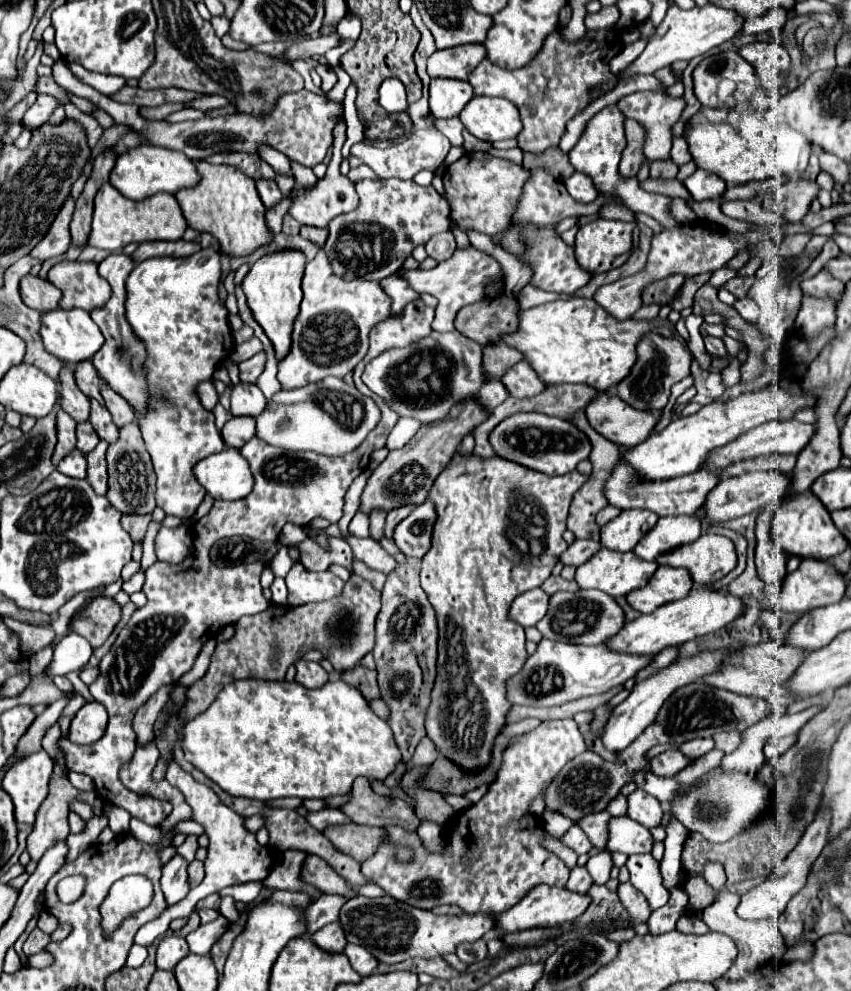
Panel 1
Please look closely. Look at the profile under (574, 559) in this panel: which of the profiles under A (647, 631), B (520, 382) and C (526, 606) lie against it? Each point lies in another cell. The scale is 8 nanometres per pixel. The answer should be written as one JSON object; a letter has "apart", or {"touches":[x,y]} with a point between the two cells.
{"A":"apart","B":"apart","C":"apart"}

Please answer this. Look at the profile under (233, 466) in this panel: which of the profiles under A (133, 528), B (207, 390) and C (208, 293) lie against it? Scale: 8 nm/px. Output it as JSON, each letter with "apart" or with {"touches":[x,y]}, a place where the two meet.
{"A":"apart","B":"apart","C":{"touches":[202,460]}}

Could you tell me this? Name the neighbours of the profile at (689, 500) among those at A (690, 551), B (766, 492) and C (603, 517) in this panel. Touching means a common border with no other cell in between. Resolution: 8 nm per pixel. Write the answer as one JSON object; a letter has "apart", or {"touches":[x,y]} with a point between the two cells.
{"A":"apart","B":{"touches":[709,491]},"C":{"touches":[615,505]}}

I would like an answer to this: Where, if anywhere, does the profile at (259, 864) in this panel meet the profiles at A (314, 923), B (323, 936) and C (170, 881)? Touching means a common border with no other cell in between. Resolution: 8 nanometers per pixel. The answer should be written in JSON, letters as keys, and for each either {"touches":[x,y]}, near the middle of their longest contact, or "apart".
{"A":"apart","B":"apart","C":{"touches":[182,898]}}

